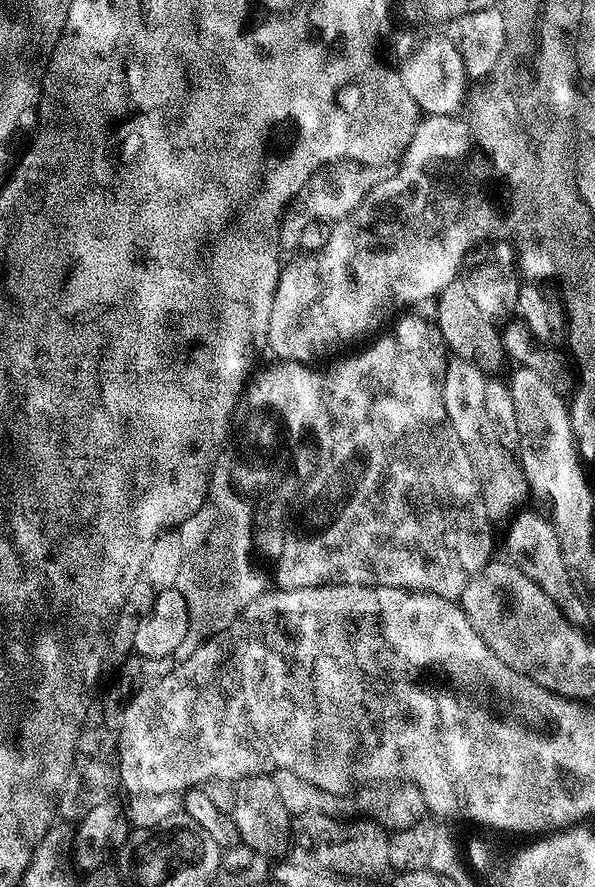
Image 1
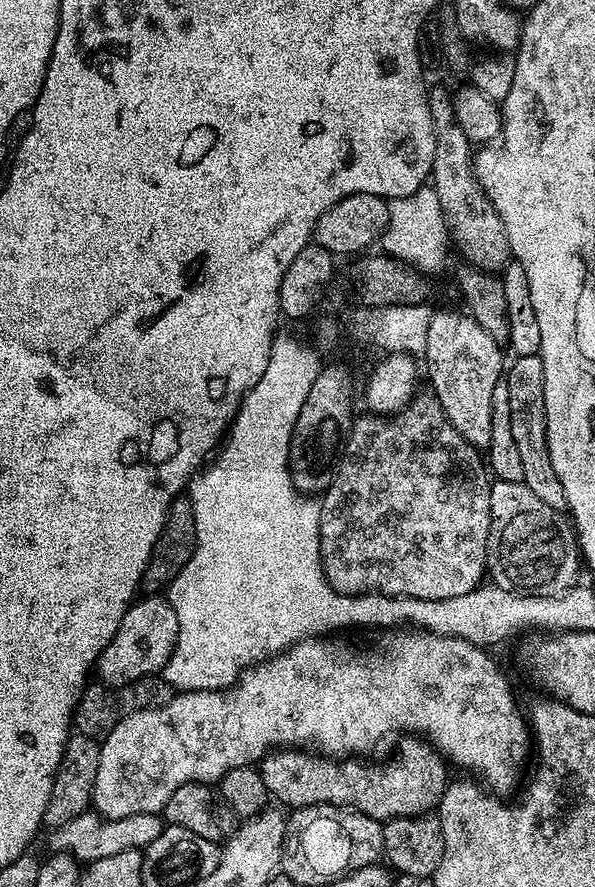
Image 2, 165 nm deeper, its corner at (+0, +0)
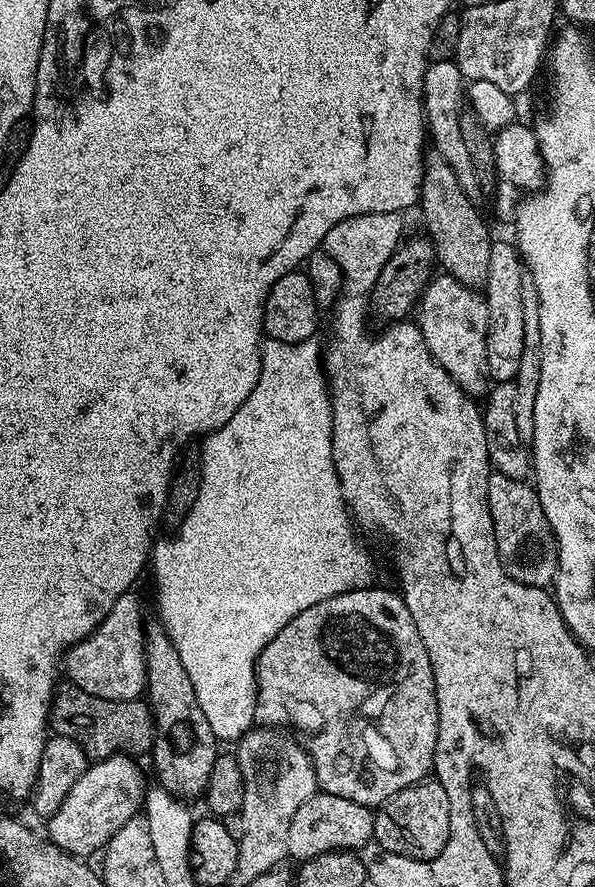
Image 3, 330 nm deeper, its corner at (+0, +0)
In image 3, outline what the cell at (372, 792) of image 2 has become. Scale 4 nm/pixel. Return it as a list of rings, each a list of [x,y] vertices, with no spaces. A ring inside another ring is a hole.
[[[380,587],[359,588],[353,592],[338,594],[334,598],[326,598],[326,602],[318,602],[318,606],[310,606],[310,610],[302,610],[302,614],[286,622],[286,626],[282,626],[282,630],[278,630],[278,634],[274,634],[270,642],[266,642],[262,654],[256,660],[255,723],[260,726],[291,726],[301,737],[308,736],[306,747],[316,771],[317,789],[338,798],[350,798],[350,802],[358,802],[373,810],[385,804],[394,794],[398,794],[398,790],[406,790],[406,786],[418,783],[433,771],[438,738],[438,698],[430,654],[426,646],[422,646],[422,634],[418,634],[418,626],[414,626],[414,618],[410,618],[410,610],[404,597],[399,591],[392,589],[391,592],[388,588]]]

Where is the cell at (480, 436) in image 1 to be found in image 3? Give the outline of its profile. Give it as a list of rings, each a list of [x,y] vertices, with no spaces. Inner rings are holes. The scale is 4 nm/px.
[[[447,274],[429,281],[418,303],[418,323],[430,354],[454,378],[454,382],[467,396],[480,398],[490,387],[486,362],[488,337],[488,311],[483,295],[475,287],[468,287]]]

